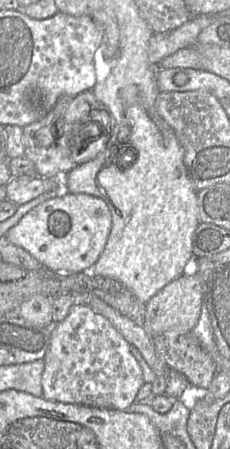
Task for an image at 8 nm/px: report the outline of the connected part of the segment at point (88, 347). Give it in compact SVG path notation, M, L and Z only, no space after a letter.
M74 304L67 317L50 327L50 346L44 358L42 397L64 403L127 410L145 382L140 365L130 350L130 343L102 315L89 306Z

